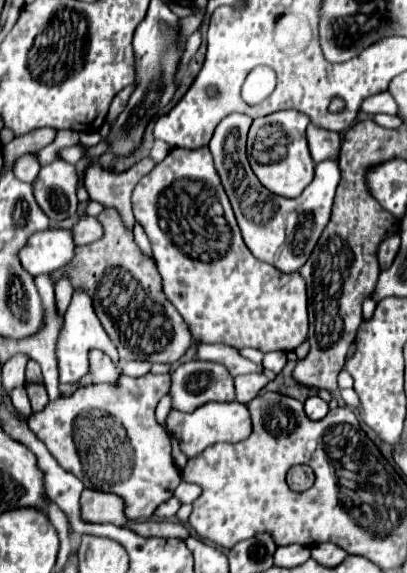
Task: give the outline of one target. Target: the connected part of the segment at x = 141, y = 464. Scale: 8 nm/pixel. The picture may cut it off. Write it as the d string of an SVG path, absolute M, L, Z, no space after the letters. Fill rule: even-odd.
M147 373L137 379L119 375L115 385L87 385L77 389L71 397L49 401L43 411L33 413L27 419L27 425L47 445L59 465L83 481L85 489L119 495L125 503L125 515L131 521L143 521L149 519L163 501L171 499L173 491L181 483L179 469L171 459L169 435L155 419L155 407L159 399L167 395L169 385L169 375Z

